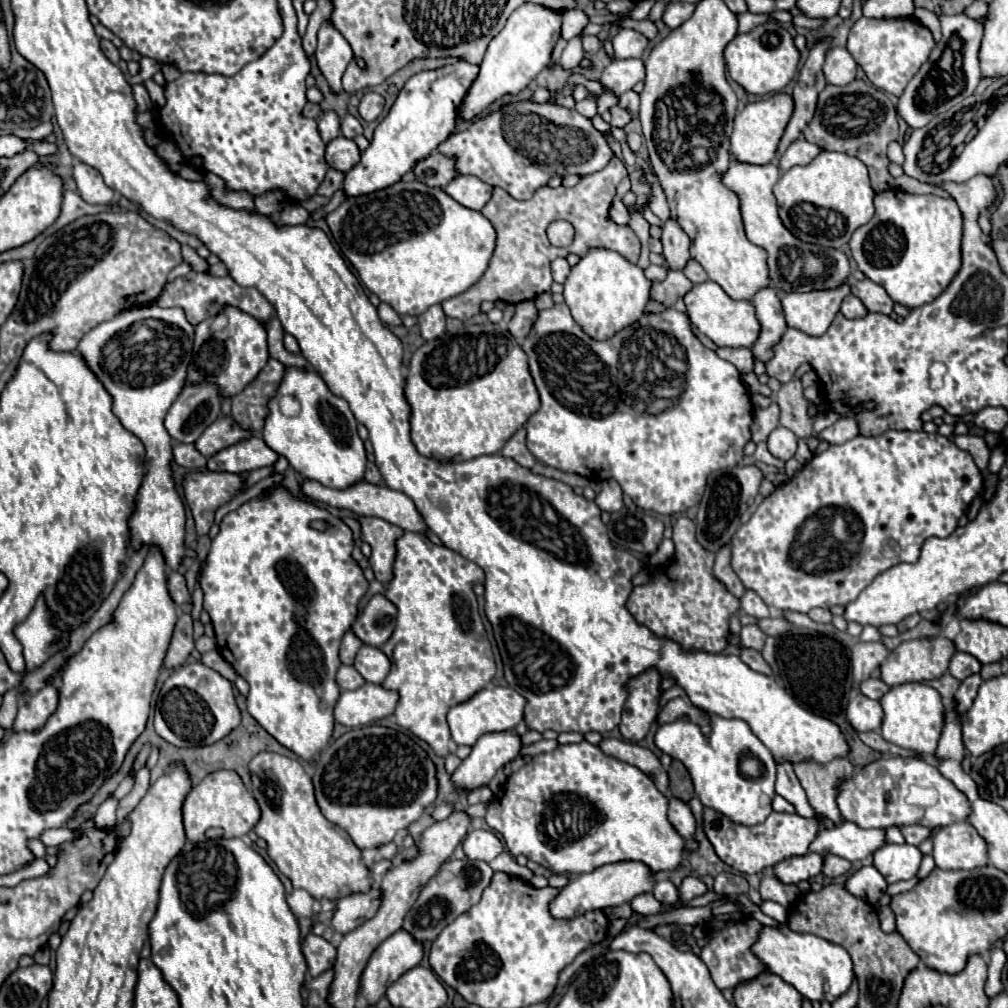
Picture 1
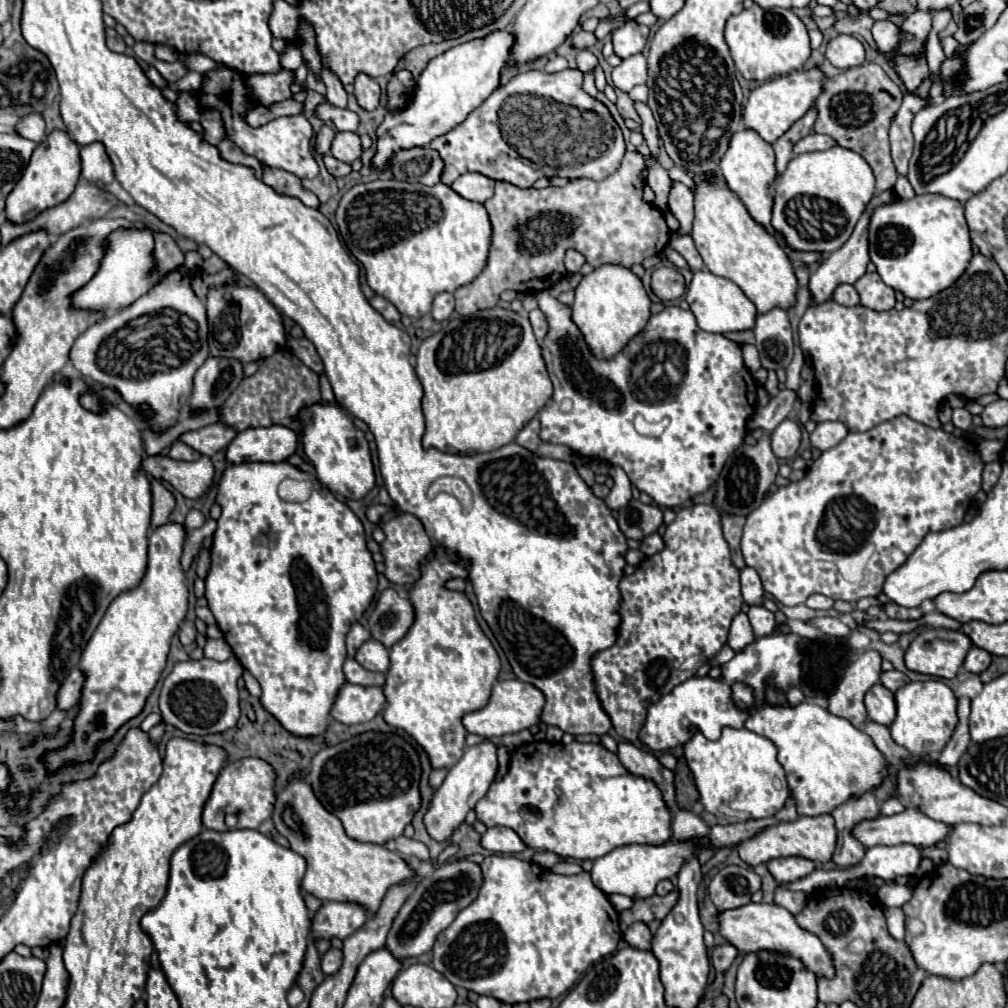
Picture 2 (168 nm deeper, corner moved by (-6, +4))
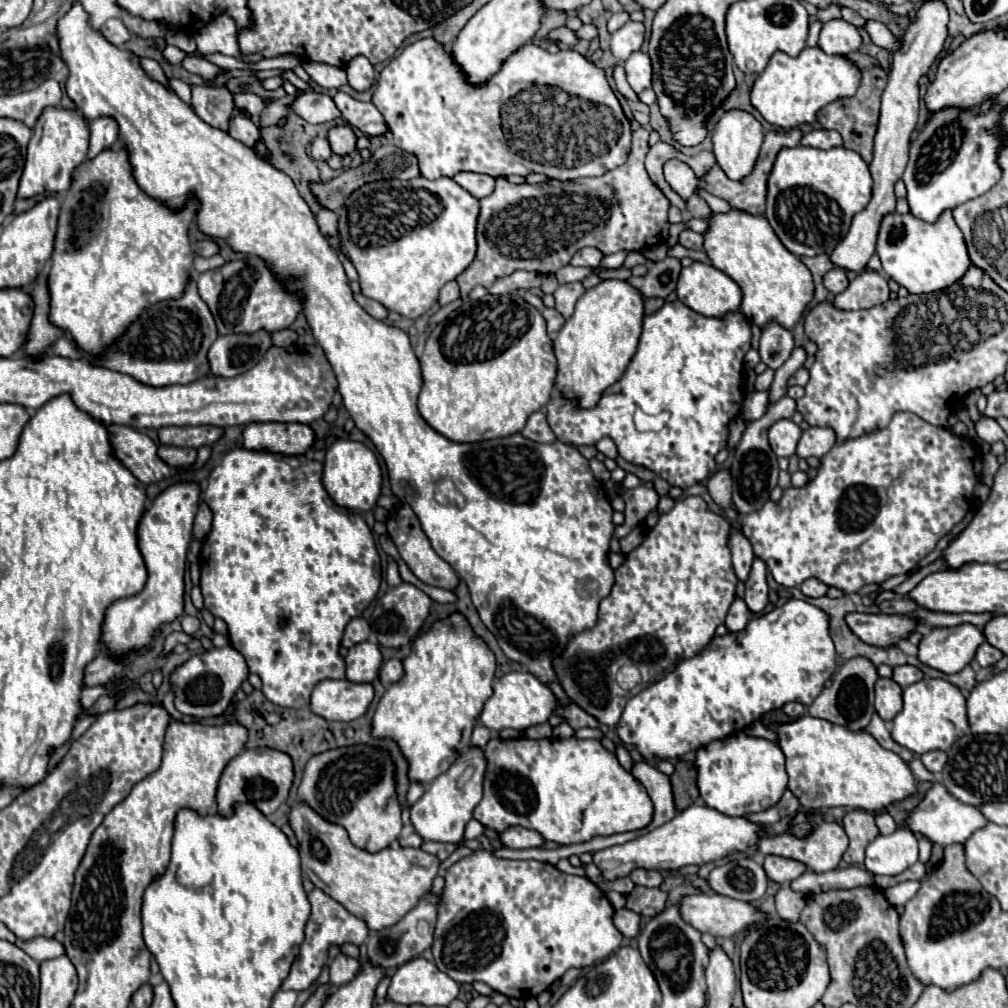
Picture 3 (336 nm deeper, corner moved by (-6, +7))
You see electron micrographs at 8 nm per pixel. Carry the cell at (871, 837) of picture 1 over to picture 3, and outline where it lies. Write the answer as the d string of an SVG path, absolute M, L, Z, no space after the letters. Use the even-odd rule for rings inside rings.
M935 782L933 788L925 794L923 802L915 808L915 812L909 818L909 830L925 834L931 842L937 842L941 846L949 846L955 842L965 842L973 832L985 828L987 818L981 814L979 808L975 806L965 806L963 802L957 802L941 782Z

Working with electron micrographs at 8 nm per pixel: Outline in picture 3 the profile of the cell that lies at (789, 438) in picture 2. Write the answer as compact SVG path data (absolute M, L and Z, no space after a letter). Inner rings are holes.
M779 420L769 428L769 444L777 456L793 456L799 438L801 428L793 420Z

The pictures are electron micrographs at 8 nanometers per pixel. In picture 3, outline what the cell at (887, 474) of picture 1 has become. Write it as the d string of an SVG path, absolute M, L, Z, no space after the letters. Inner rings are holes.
M897 412L885 430L879 430L879 432L873 432L873 434L867 434L867 436L861 436L861 438L833 446L829 450L829 454L825 454L825 458L821 458L821 468L819 468L817 476L807 486L787 488L779 502L769 500L761 510L747 514L743 520L743 534L751 540L755 556L765 560L769 572L773 574L773 578L779 584L793 588L793 586L801 586L801 582L807 578L819 578L827 586L835 586L835 588L841 588L845 594L851 594L851 592L857 592L859 588L863 588L867 584L881 584L883 580L887 580L891 576L907 574L927 554L931 554L933 548L937 546L937 542L943 536L947 536L965 518L965 514L969 510L969 500L973 498L973 492L975 492L975 486L979 480L981 480L981 456L969 440L955 436L947 428L937 428L937 426L917 418L915 414Z

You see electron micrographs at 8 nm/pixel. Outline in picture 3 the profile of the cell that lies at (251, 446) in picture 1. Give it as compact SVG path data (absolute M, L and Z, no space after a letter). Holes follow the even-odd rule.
M255 422L243 432L243 444L249 450L269 450L299 456L315 444L315 432L299 422Z

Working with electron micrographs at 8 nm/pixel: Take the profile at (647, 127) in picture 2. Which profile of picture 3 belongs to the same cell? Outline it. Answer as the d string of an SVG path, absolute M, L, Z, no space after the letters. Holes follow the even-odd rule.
M672 159L665 164L665 178L671 184L671 188L687 200L695 190L697 190L697 176L691 170L689 164L678 159Z

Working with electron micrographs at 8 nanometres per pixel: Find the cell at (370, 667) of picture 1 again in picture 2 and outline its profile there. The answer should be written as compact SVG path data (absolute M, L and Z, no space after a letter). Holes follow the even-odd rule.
M375 639L365 641L365 645L361 645L361 649L357 649L355 659L369 671L375 673L387 673L391 663L389 663L389 651Z

